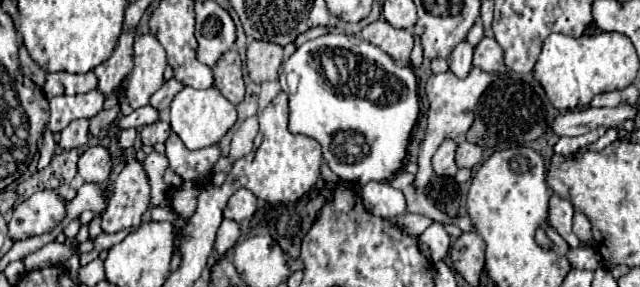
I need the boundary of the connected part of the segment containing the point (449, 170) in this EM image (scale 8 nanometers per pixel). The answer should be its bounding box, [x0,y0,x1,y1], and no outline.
[432,138,456,176]

